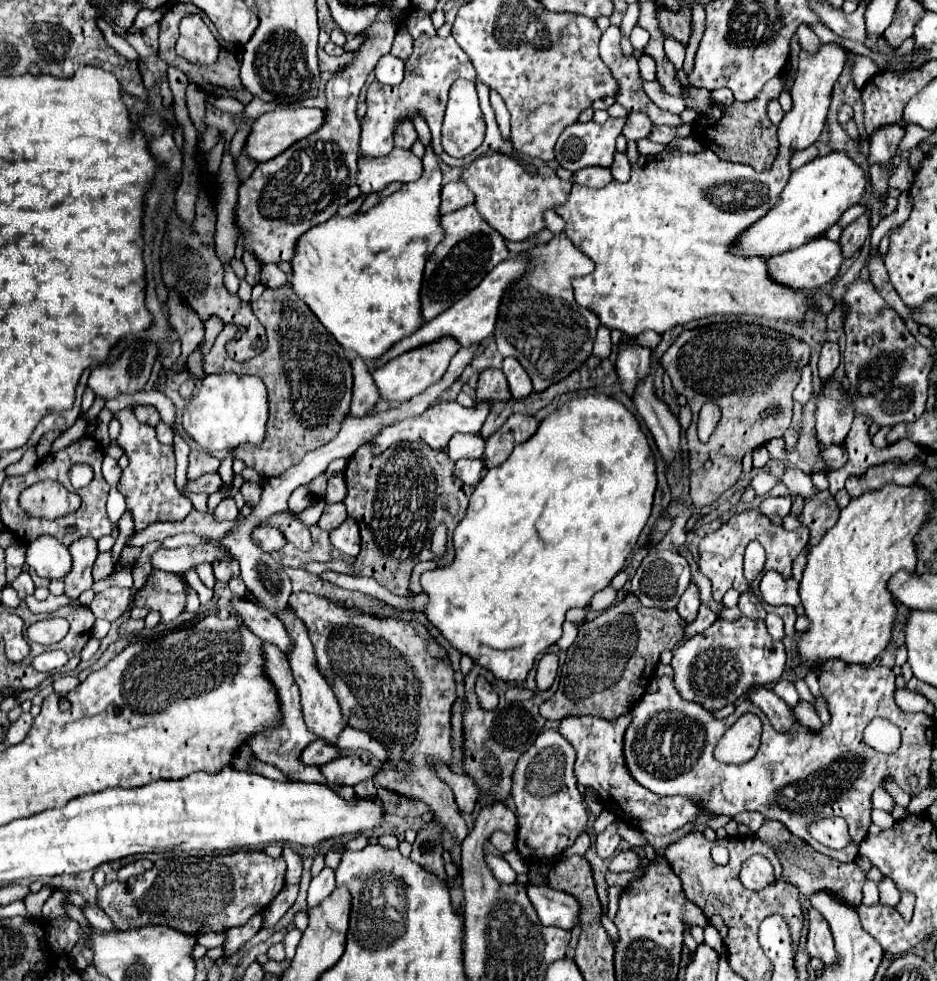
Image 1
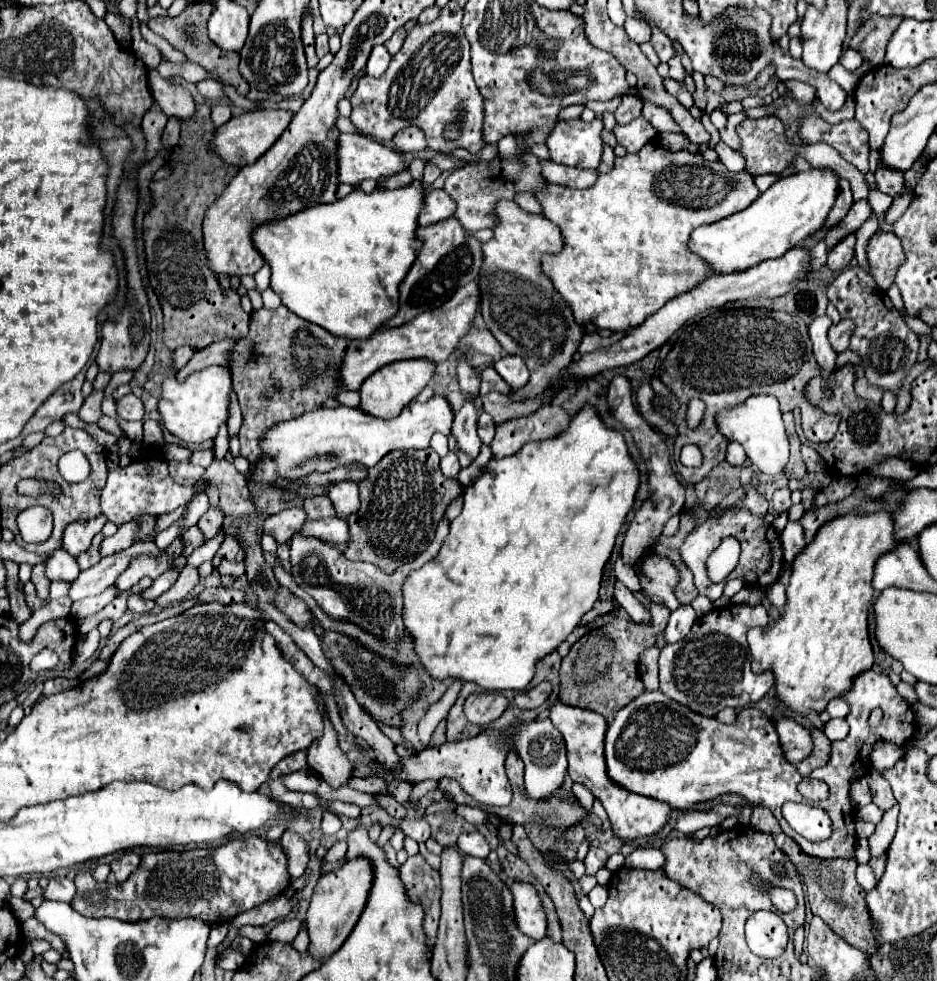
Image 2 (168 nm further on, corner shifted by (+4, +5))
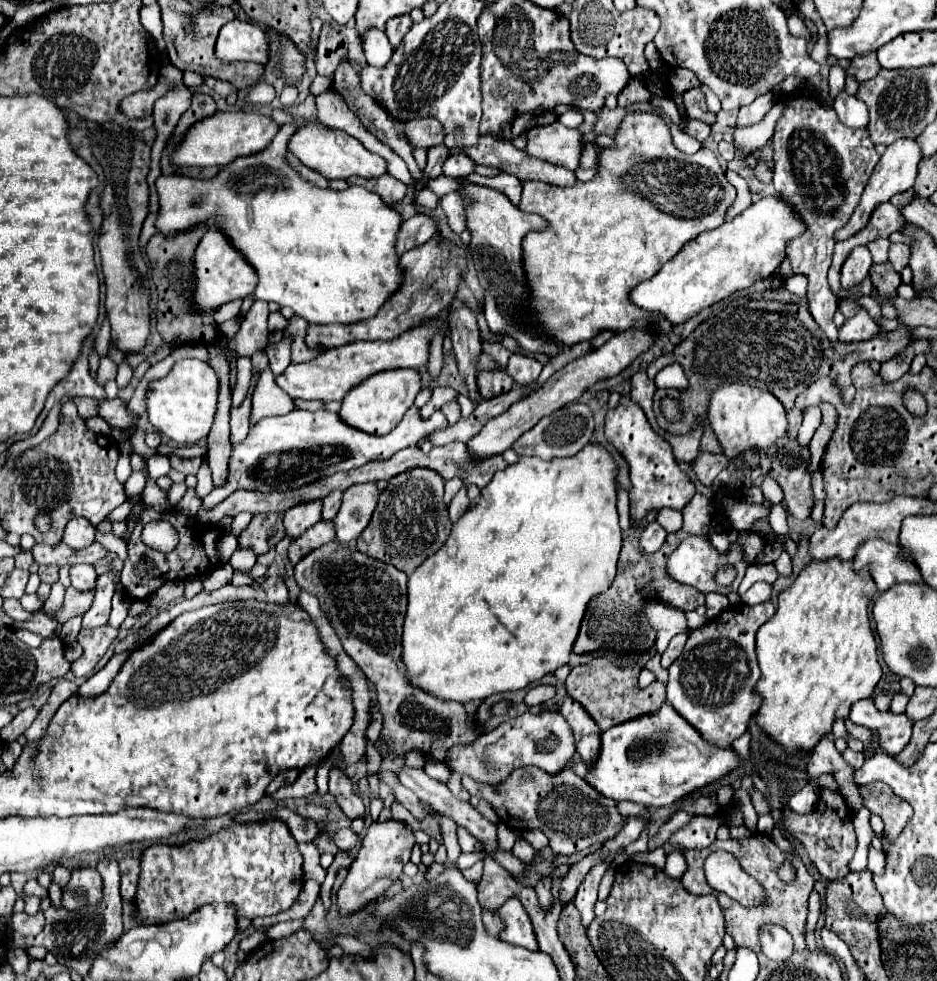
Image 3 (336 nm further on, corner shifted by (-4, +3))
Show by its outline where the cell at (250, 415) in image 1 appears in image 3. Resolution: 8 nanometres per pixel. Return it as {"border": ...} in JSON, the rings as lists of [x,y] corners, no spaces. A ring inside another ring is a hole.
{"border":[[[180,360],[168,372],[166,378],[150,384],[148,394],[148,420],[160,432],[178,444],[198,444],[204,440],[212,428],[216,406],[218,406],[218,376],[200,360]]]}

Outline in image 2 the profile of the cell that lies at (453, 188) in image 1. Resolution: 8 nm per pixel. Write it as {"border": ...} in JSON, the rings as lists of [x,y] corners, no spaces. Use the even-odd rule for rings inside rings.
{"border":[[[432,190],[424,196],[424,208],[418,216],[418,226],[428,226],[440,220],[446,220],[452,216],[454,204],[448,200],[448,194],[444,190]]]}

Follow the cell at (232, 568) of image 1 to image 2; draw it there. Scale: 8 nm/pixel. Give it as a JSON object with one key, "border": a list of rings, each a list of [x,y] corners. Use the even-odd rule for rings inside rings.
{"border":[[[226,536],[226,540],[222,542],[222,546],[220,546],[220,550],[216,552],[216,556],[214,556],[214,566],[218,566],[220,564],[220,560],[232,560],[232,562],[242,562],[244,560],[244,550],[242,550],[242,546],[240,546],[240,542],[236,540],[236,536]]]}

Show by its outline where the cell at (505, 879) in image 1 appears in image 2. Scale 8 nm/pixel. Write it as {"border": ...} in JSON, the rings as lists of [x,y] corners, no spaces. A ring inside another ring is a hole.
{"border":[[[464,832],[464,834],[460,834],[458,842],[456,842],[456,848],[462,854],[480,856],[480,858],[486,858],[491,850],[486,838],[480,832]]]}

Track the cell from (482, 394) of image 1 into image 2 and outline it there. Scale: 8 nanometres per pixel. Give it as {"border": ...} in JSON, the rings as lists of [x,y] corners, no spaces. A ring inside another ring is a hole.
{"border":[[[492,366],[482,370],[482,386],[480,386],[480,394],[488,394],[488,392],[502,392],[508,394],[512,392],[512,388],[508,388],[508,384],[504,384],[504,380],[500,380],[500,376],[496,376],[496,370]]]}

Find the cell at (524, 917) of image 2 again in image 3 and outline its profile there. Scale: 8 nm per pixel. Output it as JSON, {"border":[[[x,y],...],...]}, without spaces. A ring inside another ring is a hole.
{"border":[[[508,898],[508,902],[500,906],[500,918],[506,924],[500,940],[512,942],[514,946],[522,946],[528,950],[538,950],[536,934],[532,934],[532,922],[524,906],[520,906],[520,898]]]}

